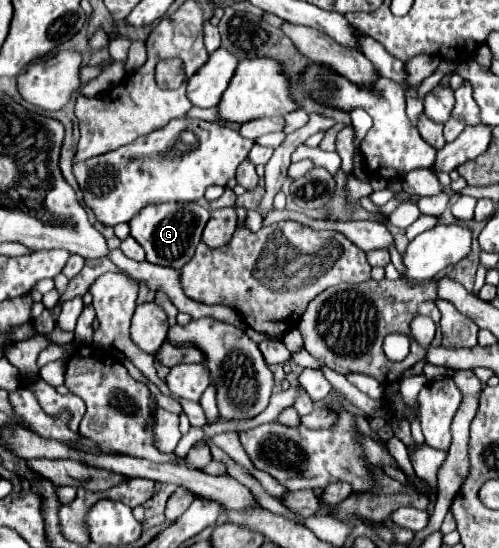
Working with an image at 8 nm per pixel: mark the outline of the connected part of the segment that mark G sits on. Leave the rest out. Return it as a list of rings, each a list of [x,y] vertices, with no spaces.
[[[162,202],[162,204],[146,206],[146,210],[138,212],[138,216],[134,216],[128,222],[128,226],[130,226],[130,236],[146,250],[148,262],[180,270],[194,256],[194,250],[200,242],[208,218],[210,212],[196,202],[188,202],[188,204]]]

